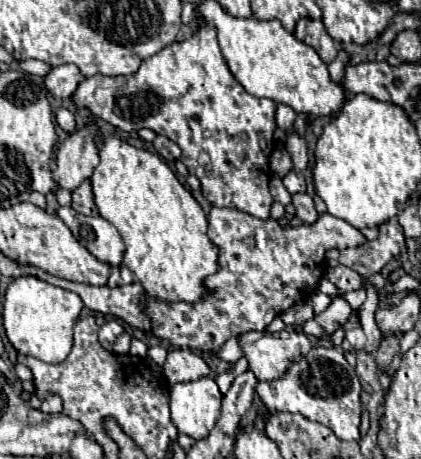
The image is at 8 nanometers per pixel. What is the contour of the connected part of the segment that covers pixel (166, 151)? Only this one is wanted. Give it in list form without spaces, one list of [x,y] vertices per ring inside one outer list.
[[[158,135],[158,137],[156,137],[156,141],[154,141],[152,145],[154,145],[156,153],[158,153],[160,157],[164,157],[170,165],[180,157],[180,147],[178,147],[176,143],[172,143],[168,137]]]

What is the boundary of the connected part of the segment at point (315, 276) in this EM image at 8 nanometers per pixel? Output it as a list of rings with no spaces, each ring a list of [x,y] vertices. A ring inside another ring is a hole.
[[[212,207],[208,215],[208,235],[220,247],[220,271],[206,279],[210,293],[200,303],[164,303],[146,297],[146,311],[152,319],[152,335],[166,339],[174,347],[190,347],[198,351],[218,351],[232,335],[242,335],[248,331],[264,331],[272,319],[294,303],[308,299],[316,291],[318,279],[324,275],[324,253],[328,249],[346,249],[366,243],[366,237],[356,227],[348,225],[342,219],[336,219],[328,213],[320,215],[314,225],[300,227],[280,227],[274,219],[262,221],[250,217],[248,213],[236,209],[218,209]]]

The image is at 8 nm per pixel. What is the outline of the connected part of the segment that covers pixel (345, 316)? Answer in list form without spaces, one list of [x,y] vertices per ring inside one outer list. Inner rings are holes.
[[[336,297],[326,311],[316,315],[316,323],[324,329],[324,335],[332,335],[338,327],[342,327],[352,315],[352,309],[344,297]]]

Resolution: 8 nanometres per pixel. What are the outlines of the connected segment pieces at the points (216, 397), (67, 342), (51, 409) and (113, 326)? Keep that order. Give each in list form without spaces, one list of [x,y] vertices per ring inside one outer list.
[[[214,379],[178,383],[170,389],[170,411],[176,429],[192,439],[204,439],[220,417],[222,393]]]
[[[22,275],[8,285],[2,315],[4,329],[18,353],[38,357],[46,363],[58,363],[64,361],[72,349],[72,327],[80,317],[82,307],[84,303],[76,293],[54,287],[38,277]]]
[[[50,393],[50,395],[42,401],[40,409],[42,409],[44,413],[60,413],[60,411],[62,411],[62,399],[60,399],[56,393]]]
[[[110,321],[110,323],[106,323],[106,325],[100,327],[98,339],[100,339],[100,343],[102,343],[104,349],[112,351],[112,343],[114,343],[114,339],[116,339],[120,333],[124,333],[124,327],[118,325],[116,321]]]

